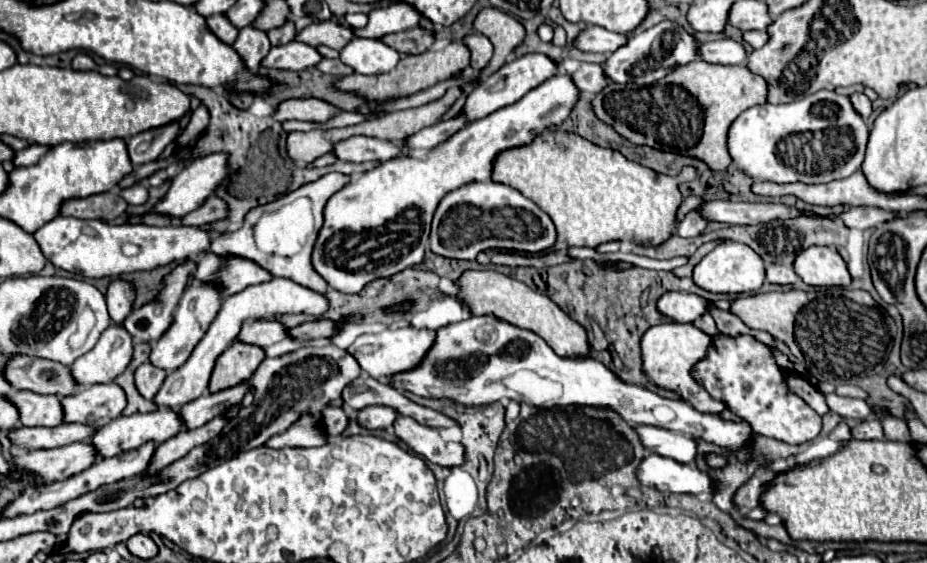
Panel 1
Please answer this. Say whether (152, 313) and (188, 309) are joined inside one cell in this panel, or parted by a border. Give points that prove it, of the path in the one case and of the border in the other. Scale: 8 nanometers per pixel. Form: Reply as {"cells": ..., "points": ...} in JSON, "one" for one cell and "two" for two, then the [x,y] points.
{"cells":"two","points":[[152,343],[163,336],[169,329],[169,326],[171,326],[174,311],[177,309],[180,297],[183,295],[186,287]]}

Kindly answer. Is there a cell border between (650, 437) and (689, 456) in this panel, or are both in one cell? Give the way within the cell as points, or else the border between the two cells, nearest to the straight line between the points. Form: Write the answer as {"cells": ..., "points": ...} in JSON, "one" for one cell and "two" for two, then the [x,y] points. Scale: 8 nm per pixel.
{"cells":"one","points":[[670,445]]}

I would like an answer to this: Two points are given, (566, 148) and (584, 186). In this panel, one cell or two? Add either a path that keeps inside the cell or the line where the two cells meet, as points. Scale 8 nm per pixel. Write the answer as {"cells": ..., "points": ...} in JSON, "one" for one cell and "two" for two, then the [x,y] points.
{"cells":"one","points":[[571,168]]}

